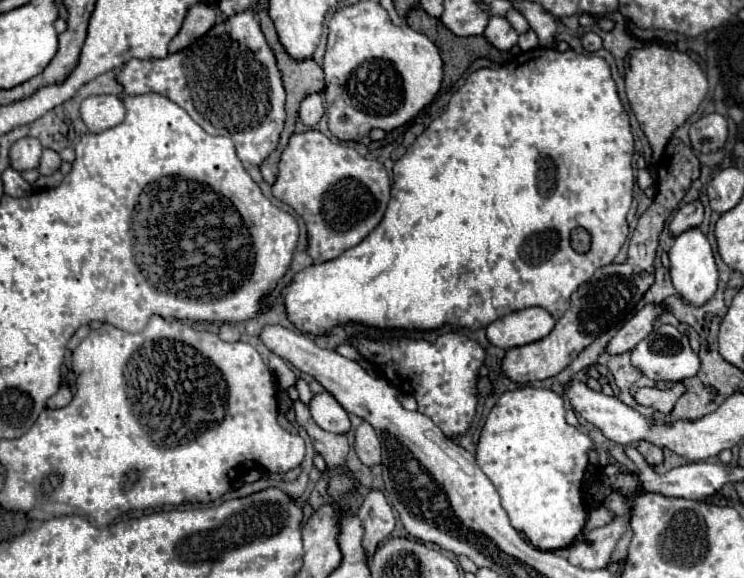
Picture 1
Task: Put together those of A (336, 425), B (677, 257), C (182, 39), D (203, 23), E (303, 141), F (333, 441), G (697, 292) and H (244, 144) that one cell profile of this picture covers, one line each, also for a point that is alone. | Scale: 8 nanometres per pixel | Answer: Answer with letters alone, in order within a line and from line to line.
A
B G
C D
E
F
H

